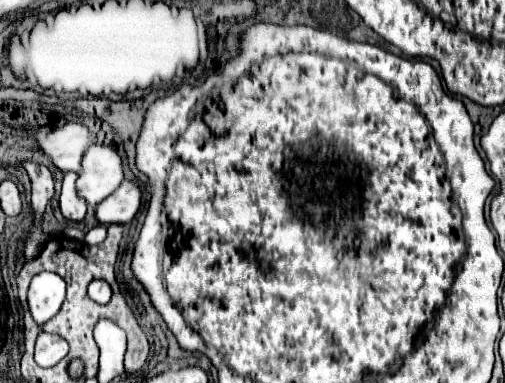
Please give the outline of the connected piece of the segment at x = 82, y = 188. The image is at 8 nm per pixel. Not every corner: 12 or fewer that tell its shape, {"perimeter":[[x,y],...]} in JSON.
{"perimeter":[[108,144],[82,156],[76,192],[96,206],[124,180],[122,158]]}

